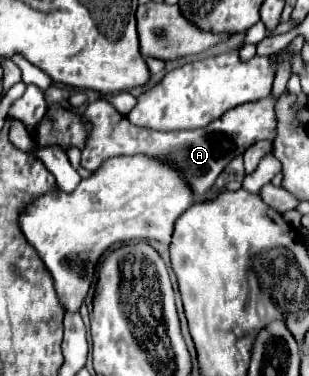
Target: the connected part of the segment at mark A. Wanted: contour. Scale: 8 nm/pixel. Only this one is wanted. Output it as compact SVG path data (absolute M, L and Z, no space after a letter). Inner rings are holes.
M269 95L265 99L245 103L239 107L229 109L223 117L209 123L203 129L193 131L153 131L147 127L137 127L129 123L125 115L119 115L107 101L93 101L87 105L81 121L91 123L93 129L89 131L89 141L85 143L81 151L81 167L87 171L95 171L105 159L115 155L135 155L135 153L147 153L155 157L163 157L173 161L181 167L187 181L191 183L193 191L197 195L203 195L211 185L215 183L217 175L225 169L225 165L243 153L247 147L255 145L257 141L273 141L277 133L277 117L275 117L275 105L277 97Z

